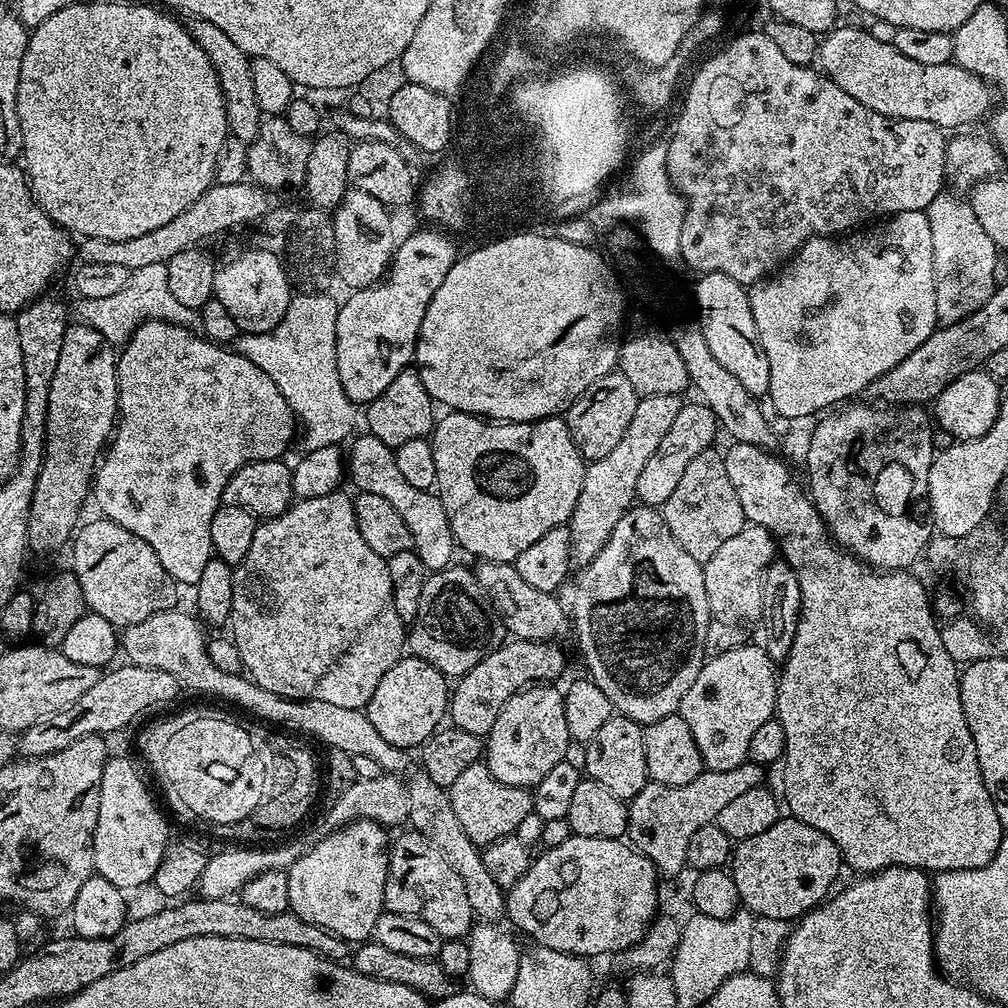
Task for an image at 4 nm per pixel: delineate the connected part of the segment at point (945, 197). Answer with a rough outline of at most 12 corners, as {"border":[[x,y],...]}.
{"border":[[942,186],[919,209],[930,242],[932,323],[993,295],[994,257]]}

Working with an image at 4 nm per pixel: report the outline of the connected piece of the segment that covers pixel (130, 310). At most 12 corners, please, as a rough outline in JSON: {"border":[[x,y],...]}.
{"border":[[167,264],[135,269],[120,293],[94,315],[122,346],[142,322],[194,330],[197,309],[168,287]]}

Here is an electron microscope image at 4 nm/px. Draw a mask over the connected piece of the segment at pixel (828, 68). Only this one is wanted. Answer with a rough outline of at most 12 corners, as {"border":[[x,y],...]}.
{"border":[[837,22],[811,33],[810,63],[887,116],[959,114],[969,85]]}

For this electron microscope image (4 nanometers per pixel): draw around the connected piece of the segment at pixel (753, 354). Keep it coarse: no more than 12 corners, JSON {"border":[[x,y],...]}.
{"border":[[741,285],[691,293],[710,358],[746,398],[767,401],[770,366]]}

